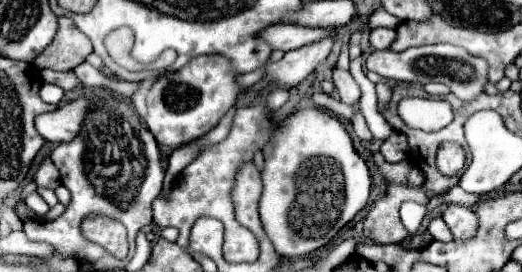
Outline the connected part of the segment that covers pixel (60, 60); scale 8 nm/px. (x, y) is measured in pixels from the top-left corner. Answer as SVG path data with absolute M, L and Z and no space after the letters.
M60 18L60 28L54 42L36 58L38 68L74 70L92 52L88 36L84 36L72 18Z

